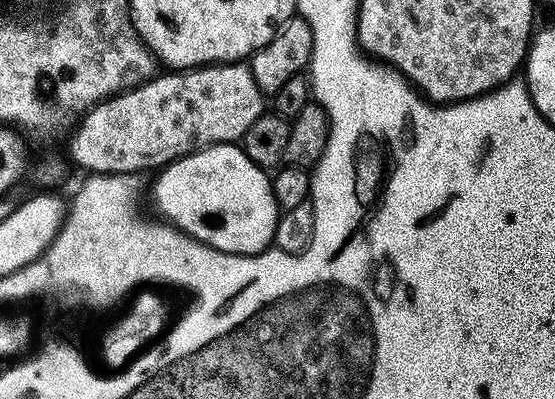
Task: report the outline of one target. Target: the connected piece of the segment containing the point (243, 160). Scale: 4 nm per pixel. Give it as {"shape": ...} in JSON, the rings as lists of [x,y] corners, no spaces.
{"shape":[[[218,143],[215,147],[203,147],[192,155],[183,155],[159,172],[152,187],[152,199],[163,218],[176,230],[192,239],[225,251],[228,255],[258,255],[273,246],[278,220],[278,206],[269,172],[260,167],[236,143]]]}

